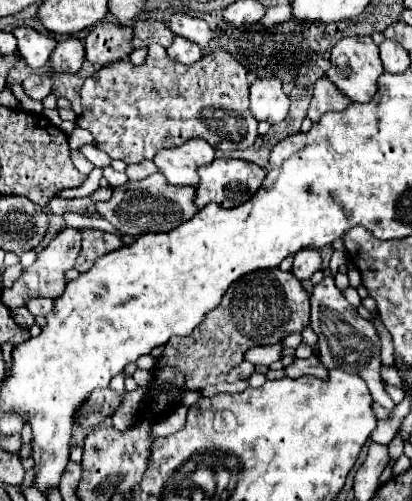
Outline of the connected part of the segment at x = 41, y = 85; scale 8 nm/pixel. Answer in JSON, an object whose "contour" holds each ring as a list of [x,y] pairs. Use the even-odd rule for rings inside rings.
{"contour":[[[50,74],[30,75],[22,82],[22,88],[28,98],[32,100],[44,100],[52,92],[52,80]]]}

